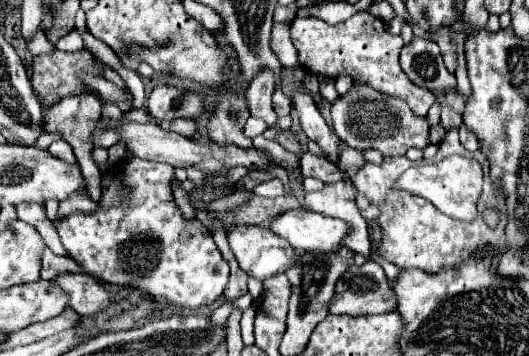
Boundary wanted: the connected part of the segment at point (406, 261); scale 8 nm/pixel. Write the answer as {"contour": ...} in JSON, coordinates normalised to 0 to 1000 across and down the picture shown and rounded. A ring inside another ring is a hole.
{"contour":[[[849,362],[849,374],[841,379],[834,419],[826,430],[826,447],[837,447],[845,435],[879,435],[879,441],[898,441],[905,447],[905,458],[913,463],[917,480],[917,514],[913,514],[913,542],[904,559],[904,598],[894,621],[864,621],[853,615],[845,604],[837,604],[830,587],[822,587],[822,576],[815,576],[807,559],[788,553],[773,537],[758,537],[747,525],[747,514],[754,508],[754,492],[777,469],[777,452],[769,441],[728,441],[728,452],[720,463],[709,458],[690,458],[690,469],[664,503],[675,525],[675,576],[682,604],[694,621],[716,621],[720,643],[724,643],[724,671],[716,683],[716,711],[720,722],[728,722],[732,733],[747,739],[758,756],[796,756],[803,767],[830,767],[834,756],[845,750],[860,750],[871,733],[879,733],[887,716],[898,716],[913,699],[928,699],[936,711],[951,711],[955,699],[955,632],[958,632],[958,610],[947,610],[947,626],[940,643],[924,643],[913,626],[913,593],[921,584],[951,581],[955,565],[951,553],[943,553],[940,542],[940,520],[928,508],[924,497],[924,447],[902,424],[902,430],[887,430],[871,402],[868,402],[868,374],[864,362]]]}

